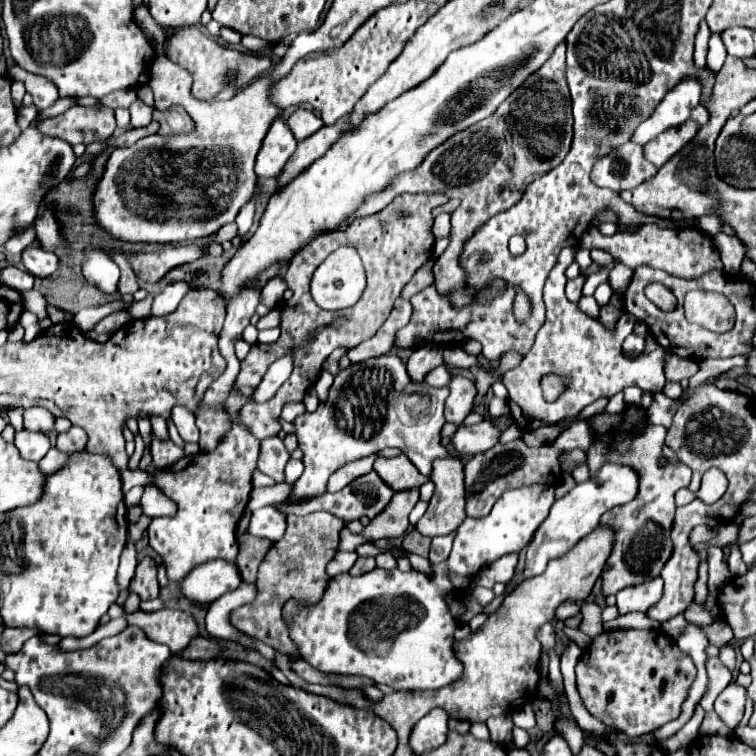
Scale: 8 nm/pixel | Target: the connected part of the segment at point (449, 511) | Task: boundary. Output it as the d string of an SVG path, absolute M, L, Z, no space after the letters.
M448 456L448 458L438 458L432 462L432 472L430 472L430 480L434 482L436 490L434 496L430 500L430 506L426 510L426 514L418 520L416 530L422 536L446 536L450 532L454 532L458 528L458 524L462 524L462 520L466 518L466 510L464 510L464 476L462 476L462 462L456 456Z

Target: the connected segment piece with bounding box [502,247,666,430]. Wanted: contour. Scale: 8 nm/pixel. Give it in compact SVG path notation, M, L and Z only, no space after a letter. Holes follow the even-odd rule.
M566 247L558 254L558 262L552 268L543 288L546 322L538 330L536 342L532 350L524 356L524 360L502 376L502 382L508 388L510 414L520 430L538 430L540 426L556 424L566 416L576 416L588 404L602 396L610 398L626 386L638 386L646 392L660 392L666 382L662 362L666 350L662 346L659 346L654 354L641 354L636 360L628 360L622 356L622 340L633 332L636 322L630 314L623 312L622 318L616 324L616 330L610 332L600 324L600 320L586 316L578 308L578 304L566 300L564 270L568 268L568 264L573 263L576 252L577 248ZM548 374L560 376L566 386L564 394L554 402L546 402L540 388L542 378Z

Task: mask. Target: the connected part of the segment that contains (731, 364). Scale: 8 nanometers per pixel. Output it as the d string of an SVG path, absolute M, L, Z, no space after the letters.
M734 356L734 358L726 358L726 360L702 360L700 362L700 370L690 378L690 386L688 388L698 388L698 384L706 382L710 376L720 376L722 372L728 372L736 366L744 366L746 358L744 356Z

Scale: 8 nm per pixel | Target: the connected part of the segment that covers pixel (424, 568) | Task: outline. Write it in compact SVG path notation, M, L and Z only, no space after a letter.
M408 554L408 558L410 558L410 564L412 564L412 568L414 568L416 572L426 574L428 578L434 576L434 568L430 566L430 562L428 562L426 558L420 558L420 556L416 556L416 554Z

